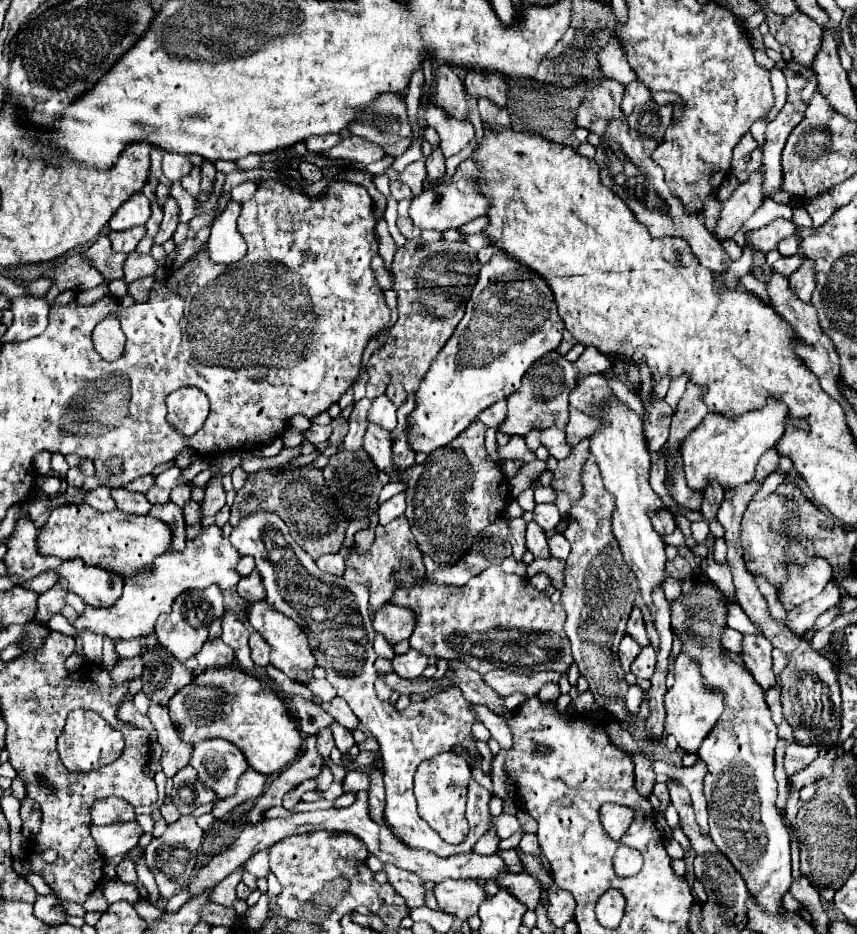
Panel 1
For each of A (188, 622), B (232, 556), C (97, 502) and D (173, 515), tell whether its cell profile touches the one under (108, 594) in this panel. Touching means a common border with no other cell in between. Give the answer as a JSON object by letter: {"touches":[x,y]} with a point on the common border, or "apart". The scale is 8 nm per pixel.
{"A":"apart","B":{"touches":[113,603]},"C":"apart","D":"apart"}

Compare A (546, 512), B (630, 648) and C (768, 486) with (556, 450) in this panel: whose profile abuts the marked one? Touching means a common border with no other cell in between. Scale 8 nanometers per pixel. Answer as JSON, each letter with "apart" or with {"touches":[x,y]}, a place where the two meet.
{"A":"apart","B":"apart","C":"apart"}

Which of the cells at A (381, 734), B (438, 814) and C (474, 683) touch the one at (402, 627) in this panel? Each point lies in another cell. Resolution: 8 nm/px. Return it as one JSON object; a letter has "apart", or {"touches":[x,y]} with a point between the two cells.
{"A":{"touches":[372,624]},"B":"apart","C":"apart"}

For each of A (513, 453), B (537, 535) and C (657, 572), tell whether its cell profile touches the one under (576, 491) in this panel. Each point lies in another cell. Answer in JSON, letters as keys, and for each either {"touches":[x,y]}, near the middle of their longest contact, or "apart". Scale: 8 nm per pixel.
{"A":"apart","B":"apart","C":{"touches":[589,445]}}

